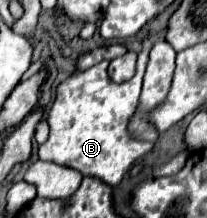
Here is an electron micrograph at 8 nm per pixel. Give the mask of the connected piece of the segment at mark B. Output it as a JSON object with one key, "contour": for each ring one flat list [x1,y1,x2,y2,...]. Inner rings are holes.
{"contour":[[149,38,142,42,142,50,138,53,137,72,131,80,117,84,109,78,107,68,110,61,103,60,85,72,77,72,63,80,57,88,55,102,47,112,49,122,49,138,41,144,38,156,41,160,51,160,59,166,75,168,83,176,97,176,105,184,119,184,131,164,145,156,153,144,131,138,127,130,127,122,133,116,142,89,149,52,152,43]]}

